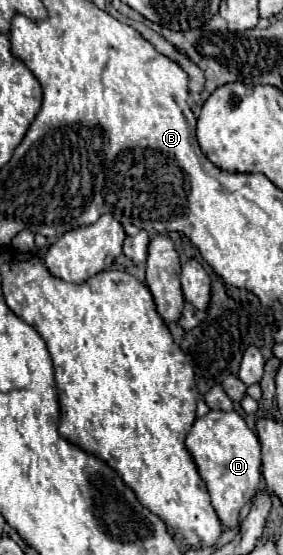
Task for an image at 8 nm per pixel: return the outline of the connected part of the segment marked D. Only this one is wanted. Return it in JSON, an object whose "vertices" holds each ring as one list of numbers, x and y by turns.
{"vertices":[[211,410,203,418,195,420,193,428,187,434,185,446,187,446,189,454,193,456,193,462,197,466,201,480,207,484,211,504,213,504,223,528,225,530,239,530,239,510,243,508,243,504,251,496,255,496,255,492,259,490,259,482,261,482,261,444,259,444,255,432,251,432,247,428,245,420,237,412,221,412,221,410,215,412,215,410]]}

